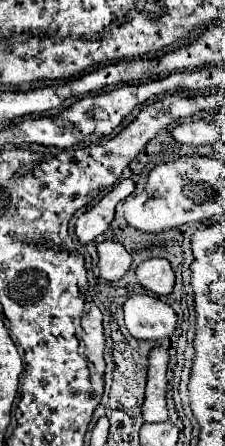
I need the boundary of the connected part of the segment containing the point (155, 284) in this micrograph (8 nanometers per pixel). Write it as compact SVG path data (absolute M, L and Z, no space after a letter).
M151 258L137 266L137 280L139 284L155 296L167 296L173 290L175 274L171 264L163 258Z

